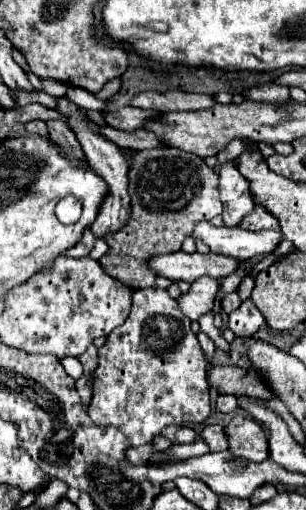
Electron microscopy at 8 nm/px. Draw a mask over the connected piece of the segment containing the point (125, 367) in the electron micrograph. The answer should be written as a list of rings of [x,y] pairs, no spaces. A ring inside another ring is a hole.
[[[143,288],[133,292],[133,308],[123,326],[115,328],[107,336],[107,342],[99,348],[99,366],[93,372],[93,398],[89,404],[89,416],[99,426],[119,428],[133,446],[151,442],[165,426],[193,426],[205,424],[211,414],[209,384],[205,378],[205,356],[191,332],[191,320],[179,310],[167,290]]]

